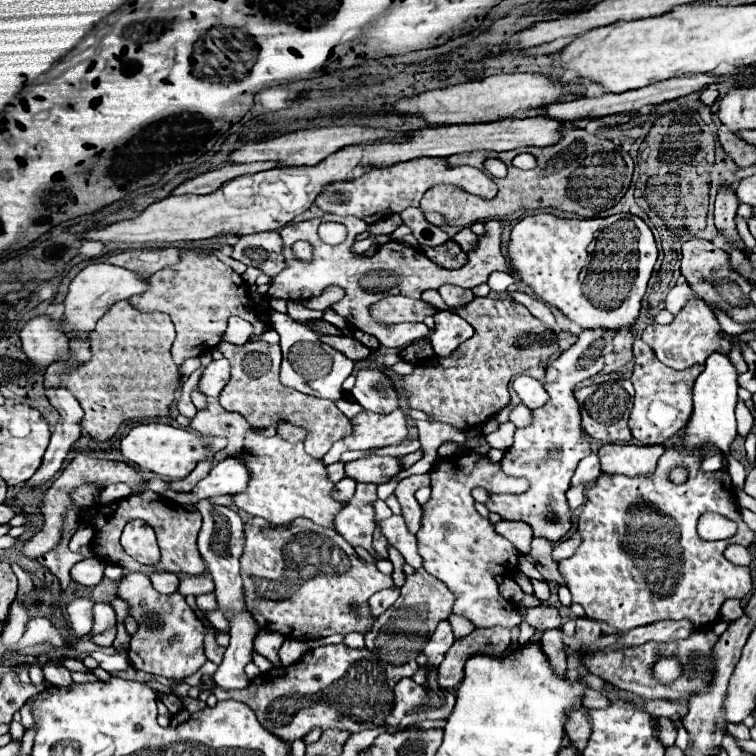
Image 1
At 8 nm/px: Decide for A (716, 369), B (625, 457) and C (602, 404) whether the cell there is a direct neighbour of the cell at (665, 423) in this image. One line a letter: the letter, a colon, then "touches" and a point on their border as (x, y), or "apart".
A: touches (699, 374)
B: touches (649, 444)
C: touches (631, 409)

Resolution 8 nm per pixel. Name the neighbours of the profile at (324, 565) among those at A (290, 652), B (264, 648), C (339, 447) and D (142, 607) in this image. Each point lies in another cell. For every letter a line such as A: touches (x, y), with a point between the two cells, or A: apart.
A: touches (296, 637)
B: touches (273, 631)
C: apart
D: apart

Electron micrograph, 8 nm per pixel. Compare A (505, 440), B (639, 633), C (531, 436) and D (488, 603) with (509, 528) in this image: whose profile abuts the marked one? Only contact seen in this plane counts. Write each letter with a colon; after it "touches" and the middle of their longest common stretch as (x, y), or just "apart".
A: apart
B: apart
C: touches (524, 522)
D: touches (507, 539)

